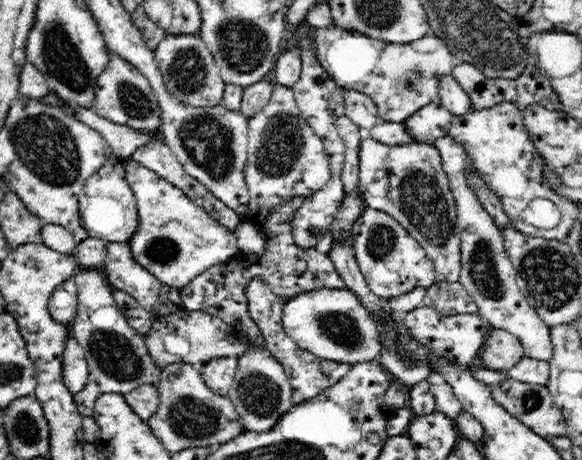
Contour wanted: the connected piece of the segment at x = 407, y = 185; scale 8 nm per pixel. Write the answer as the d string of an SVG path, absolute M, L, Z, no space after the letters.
M371 137L363 138L362 148L359 151L359 162L357 190L365 198L366 206L393 215L398 223L413 235L433 261L438 282L459 282L461 229L456 223L455 201L447 175L442 167L440 150L433 144L427 145L414 141L409 145L388 146L376 142Z

